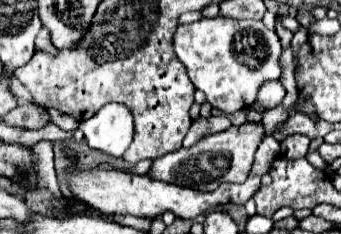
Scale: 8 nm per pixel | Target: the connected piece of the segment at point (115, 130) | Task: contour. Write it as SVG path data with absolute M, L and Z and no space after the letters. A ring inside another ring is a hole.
M111 102L103 106L93 118L83 120L79 128L91 148L109 156L123 156L133 138L133 116L125 104Z

